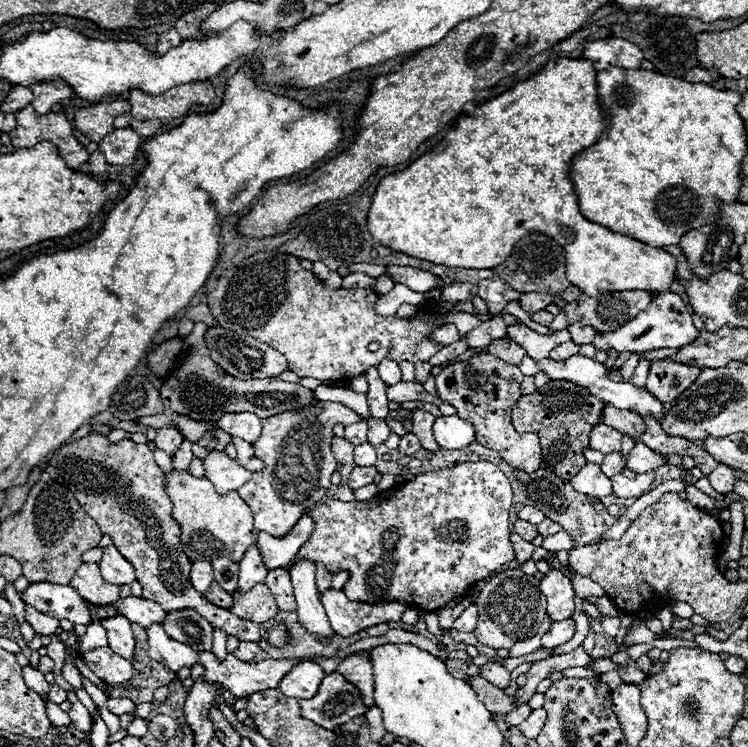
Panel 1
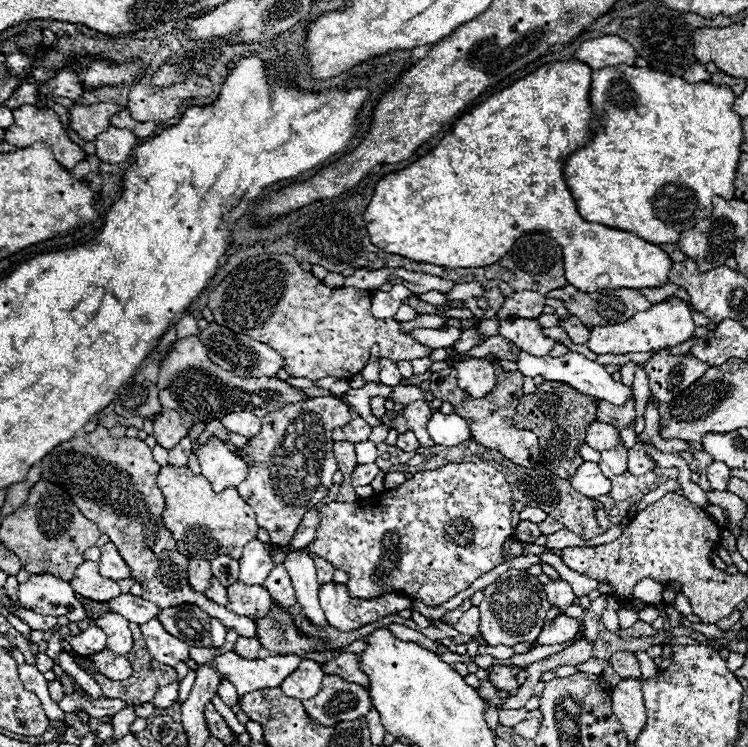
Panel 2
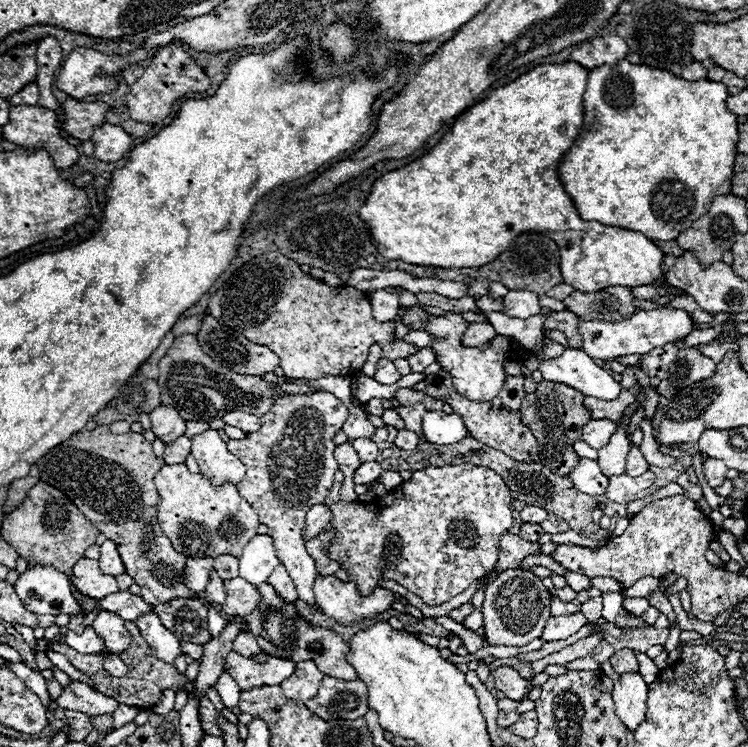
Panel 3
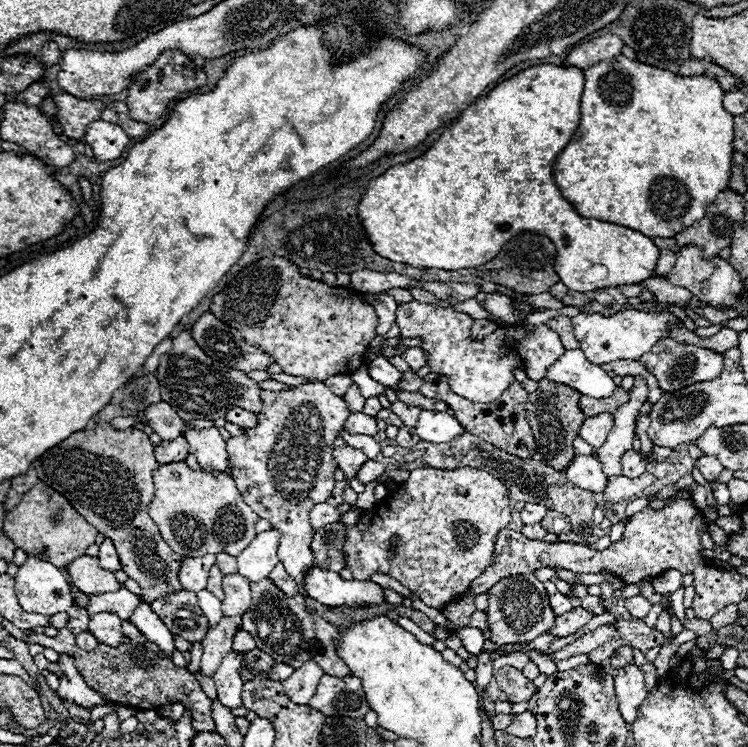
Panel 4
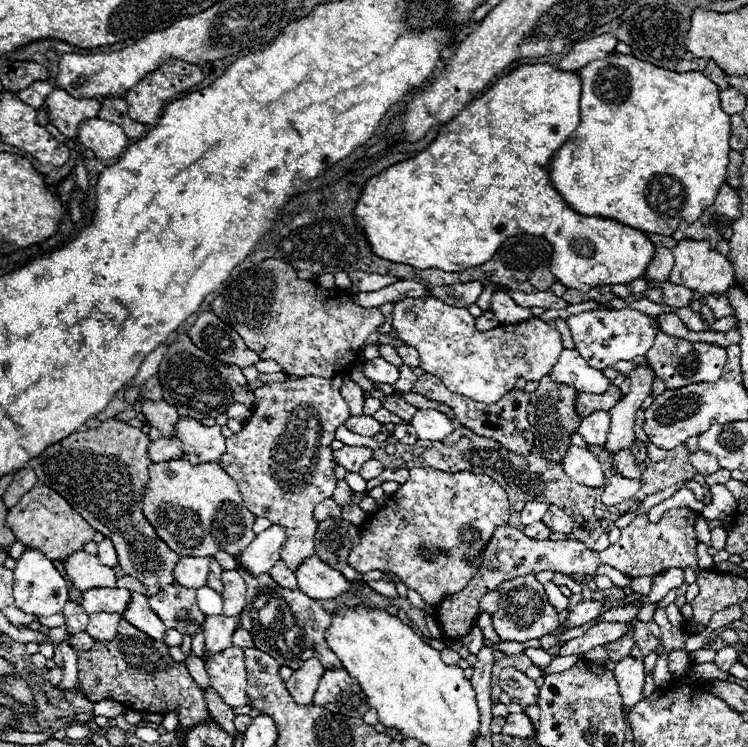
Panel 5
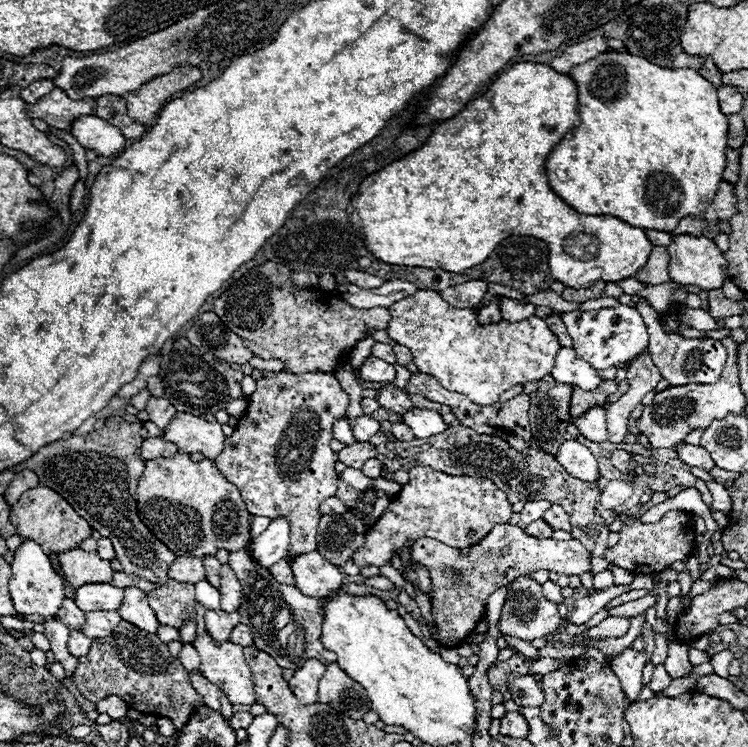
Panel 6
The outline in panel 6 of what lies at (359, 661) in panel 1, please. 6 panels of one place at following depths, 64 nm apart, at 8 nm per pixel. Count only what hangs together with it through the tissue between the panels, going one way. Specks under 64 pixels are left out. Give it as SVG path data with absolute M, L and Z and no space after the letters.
M248 546L238 552L230 552L230 566L244 584L244 600L240 606L242 624L246 624L254 636L254 646L268 652L282 668L300 668L304 660L316 658L322 664L336 662L336 654L328 652L320 640L324 610L318 598L304 596L294 586L284 586L272 578L266 568L252 562Z

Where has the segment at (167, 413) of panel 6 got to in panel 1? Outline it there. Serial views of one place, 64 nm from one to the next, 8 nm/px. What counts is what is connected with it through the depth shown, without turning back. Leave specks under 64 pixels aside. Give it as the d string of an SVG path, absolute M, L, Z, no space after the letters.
M160 428L160 430L156 430L156 446L160 448L160 450L164 450L168 456L174 456L176 454L176 450L180 448L180 444L182 444L182 434L176 430L176 428Z

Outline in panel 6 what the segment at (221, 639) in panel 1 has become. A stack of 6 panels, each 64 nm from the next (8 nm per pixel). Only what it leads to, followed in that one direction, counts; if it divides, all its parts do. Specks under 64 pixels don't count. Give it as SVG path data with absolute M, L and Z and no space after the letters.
M208 580L196 584L196 600L206 610L220 610L220 592Z

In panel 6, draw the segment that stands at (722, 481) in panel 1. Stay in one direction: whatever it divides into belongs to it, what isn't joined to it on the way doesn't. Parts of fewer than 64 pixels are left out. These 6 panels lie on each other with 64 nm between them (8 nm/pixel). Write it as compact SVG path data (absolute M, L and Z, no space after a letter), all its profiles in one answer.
M682 442L682 444L678 444L676 448L678 448L680 460L684 460L684 462L690 464L690 466L704 468L704 470L712 470L712 468L716 466L716 464L712 462L710 454L708 454L704 448L700 448L700 446L692 446L692 444Z

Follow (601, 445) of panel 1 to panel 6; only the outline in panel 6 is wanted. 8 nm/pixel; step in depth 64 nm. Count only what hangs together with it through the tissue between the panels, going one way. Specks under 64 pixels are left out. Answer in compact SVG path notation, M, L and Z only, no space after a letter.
M590 408L586 416L578 416L574 420L580 434L592 442L604 442L608 438L606 432L606 410L604 408Z

